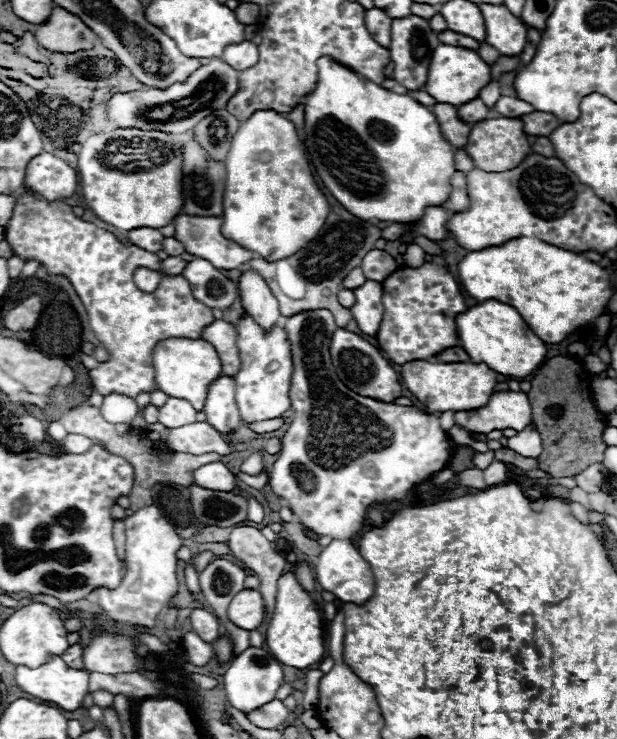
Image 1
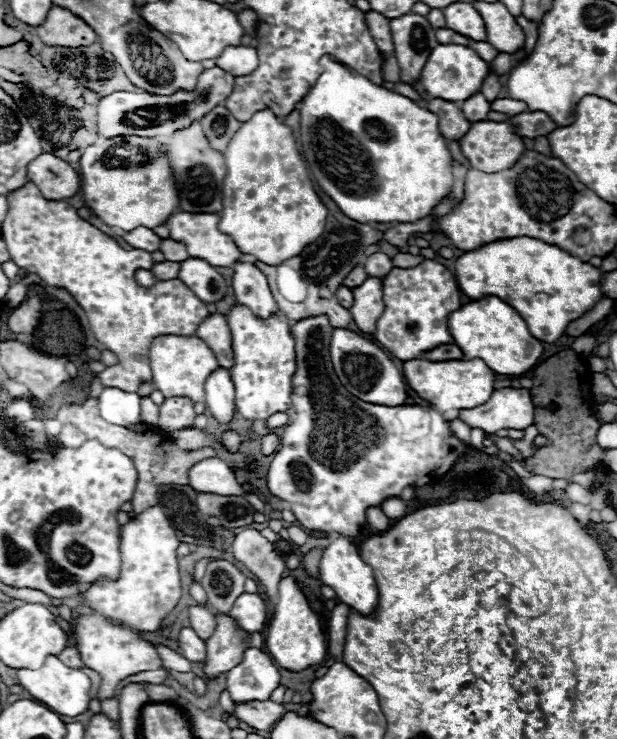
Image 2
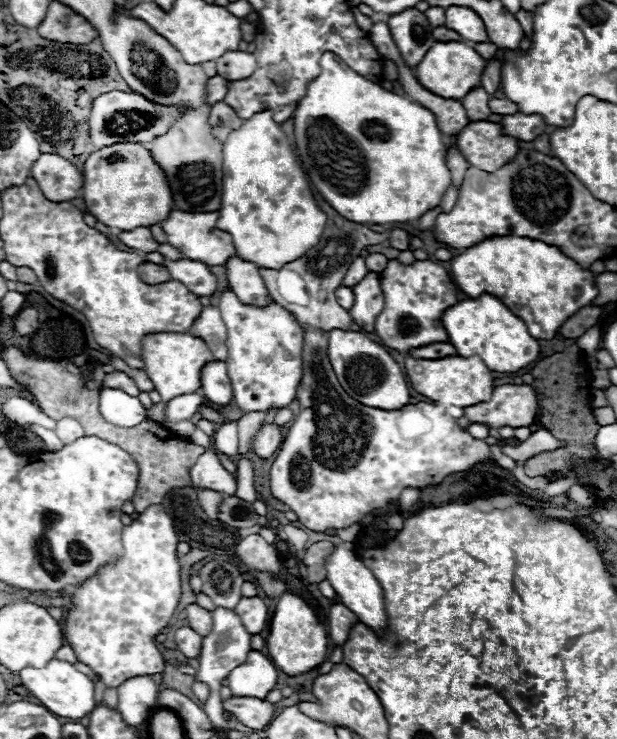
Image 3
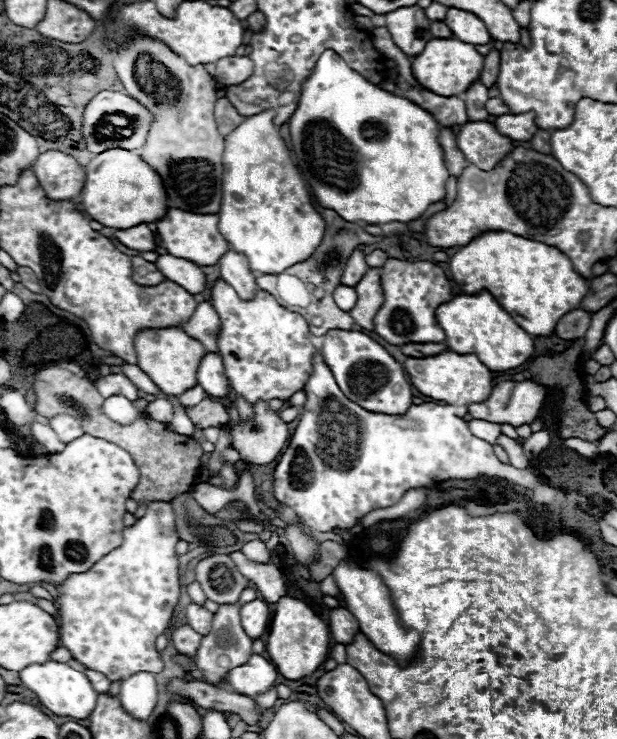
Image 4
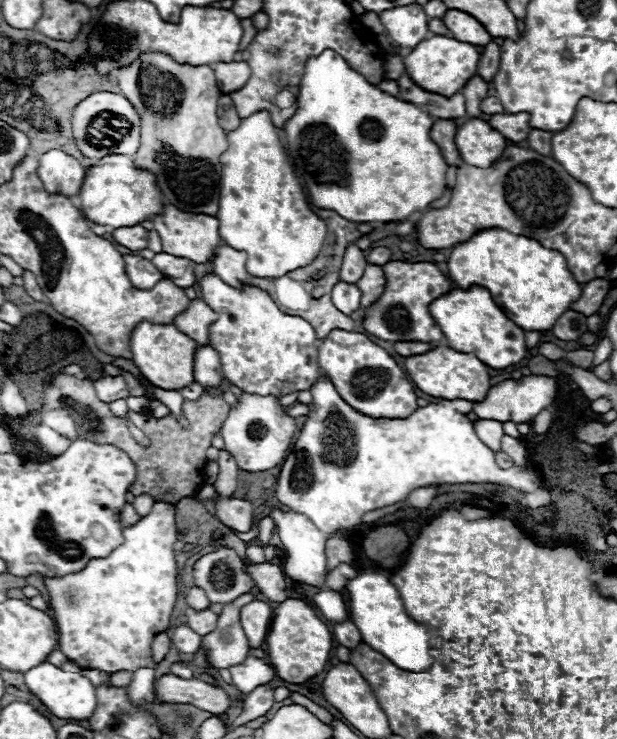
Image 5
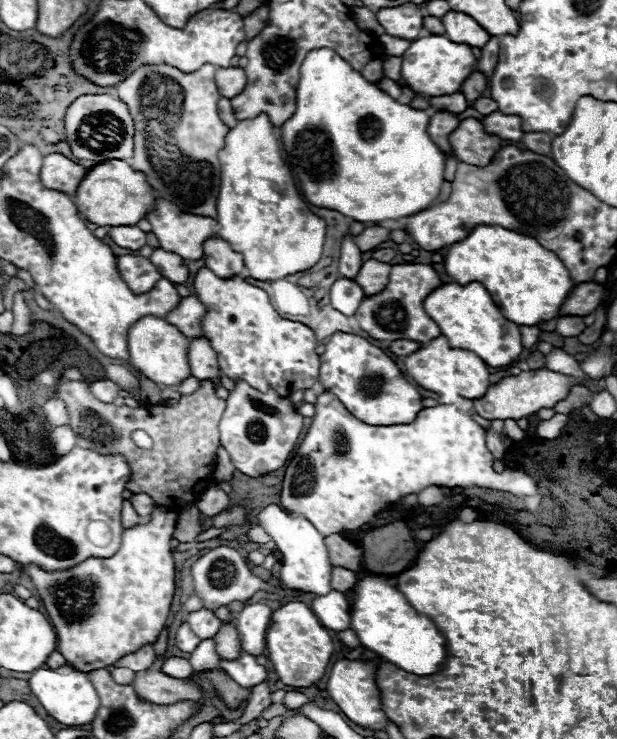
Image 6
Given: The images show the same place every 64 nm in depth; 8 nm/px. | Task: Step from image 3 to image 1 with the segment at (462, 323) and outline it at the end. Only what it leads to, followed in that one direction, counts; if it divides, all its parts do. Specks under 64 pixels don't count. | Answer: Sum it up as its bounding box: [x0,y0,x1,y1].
[456,300,546,378]

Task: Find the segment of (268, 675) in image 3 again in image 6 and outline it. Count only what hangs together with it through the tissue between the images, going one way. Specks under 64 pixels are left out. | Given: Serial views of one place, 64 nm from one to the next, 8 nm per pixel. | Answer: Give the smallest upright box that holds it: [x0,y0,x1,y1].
[220,650,268,686]

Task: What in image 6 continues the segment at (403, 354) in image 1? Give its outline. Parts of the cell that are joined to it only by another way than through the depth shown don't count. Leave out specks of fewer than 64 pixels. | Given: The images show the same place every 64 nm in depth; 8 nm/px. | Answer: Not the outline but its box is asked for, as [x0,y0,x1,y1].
[356,264,440,342]

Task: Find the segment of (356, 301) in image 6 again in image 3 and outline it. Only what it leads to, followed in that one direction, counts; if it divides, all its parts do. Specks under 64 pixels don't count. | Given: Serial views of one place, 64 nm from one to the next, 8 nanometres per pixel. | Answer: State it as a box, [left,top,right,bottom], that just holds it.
[334,286,354,310]

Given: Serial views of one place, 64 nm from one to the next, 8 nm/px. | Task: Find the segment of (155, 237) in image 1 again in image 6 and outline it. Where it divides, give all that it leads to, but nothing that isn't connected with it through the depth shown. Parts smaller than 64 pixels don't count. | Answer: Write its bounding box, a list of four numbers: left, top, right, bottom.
[108,226,146,250]

